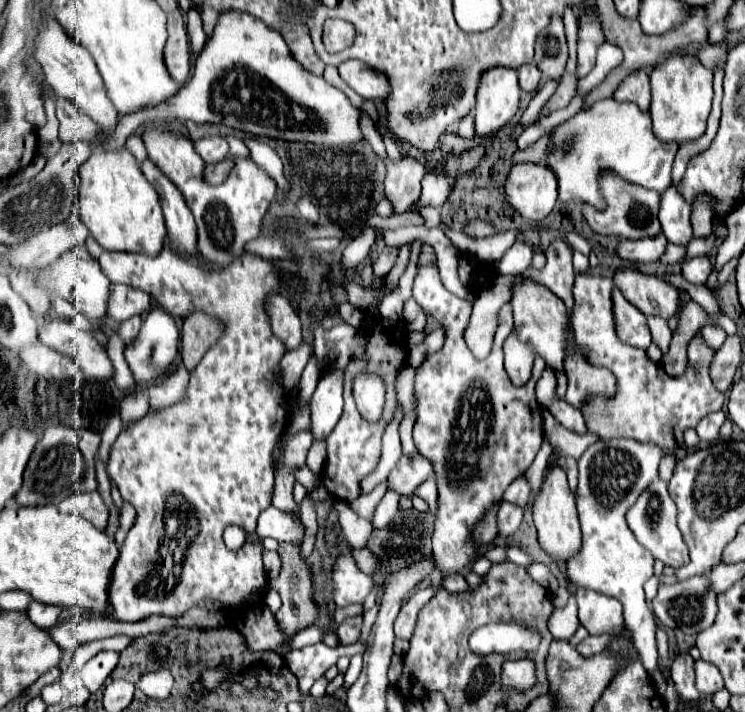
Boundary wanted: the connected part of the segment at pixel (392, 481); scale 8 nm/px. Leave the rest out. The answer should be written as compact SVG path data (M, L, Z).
M401 456L401 460L397 462L397 466L391 470L391 474L387 476L387 490L399 494L399 496L411 496L413 490L427 480L429 476L433 476L431 470L431 462L423 456Z

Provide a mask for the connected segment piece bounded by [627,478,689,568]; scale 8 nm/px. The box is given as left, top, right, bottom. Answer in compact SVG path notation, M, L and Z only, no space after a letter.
M657 478L655 482L651 482L651 486L647 486L647 490L643 490L643 494L637 498L635 506L629 508L627 524L629 524L631 532L637 536L639 544L645 546L653 554L653 558L661 560L667 566L679 568L689 562L689 554L687 554L687 546L681 538L681 532L677 528L675 516L677 516L677 510L675 510L675 502L671 500L671 496L667 492L667 482Z

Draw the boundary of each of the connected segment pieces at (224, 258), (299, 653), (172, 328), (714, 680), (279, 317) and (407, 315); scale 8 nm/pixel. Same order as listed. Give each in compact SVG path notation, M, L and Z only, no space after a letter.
M161 128L145 132L143 140L149 152L149 160L155 162L155 166L179 188L189 210L195 216L197 248L201 258L215 266L227 266L235 258L243 256L245 244L255 240L261 232L261 220L275 196L275 182L253 160L235 158L235 168L229 178L221 186L211 188L211 184L203 180L205 164L195 152L191 140Z
M311 644L299 650L293 650L285 662L293 670L295 678L299 680L302 693L309 692L313 682L323 676L327 666L333 666L341 658L339 648L329 648L325 644Z
M153 308L143 320L137 340L131 346L127 346L127 350L125 350L125 360L133 372L133 378L143 386L151 386L155 380L159 380L167 374L167 370L171 368L171 364L175 362L177 356L179 356L177 324L163 308Z
M697 660L695 672L697 672L697 690L701 694L715 694L717 690L723 688L723 678L719 674L719 668L713 666L711 662Z
M275 294L267 300L267 314L271 316L273 334L277 338L283 338L287 352L295 350L301 344L301 322L291 302L285 296Z
M409 298L403 306L403 322L407 322L407 330L422 332L426 326L426 314L413 298Z

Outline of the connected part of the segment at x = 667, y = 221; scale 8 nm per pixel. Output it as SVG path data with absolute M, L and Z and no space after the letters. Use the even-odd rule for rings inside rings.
M671 186L663 196L661 196L661 210L659 210L659 220L663 226L663 236L671 244L687 246L693 238L691 230L691 206L681 198L679 190Z

